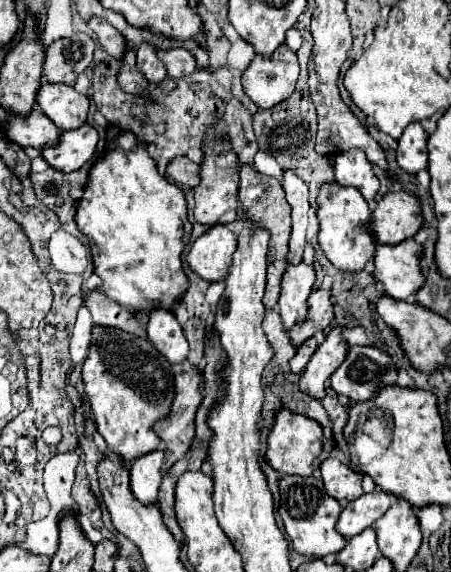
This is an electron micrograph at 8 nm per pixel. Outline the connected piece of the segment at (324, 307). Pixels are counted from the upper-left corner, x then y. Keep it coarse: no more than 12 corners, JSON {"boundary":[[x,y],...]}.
{"boundary":[[312,291],[306,321],[288,329],[290,343],[302,345],[334,319],[330,291]]}

